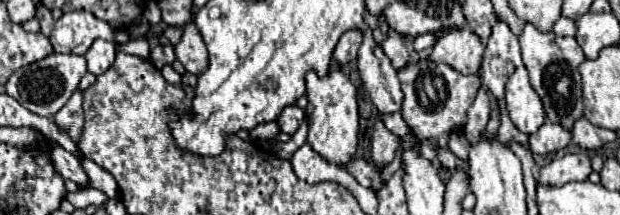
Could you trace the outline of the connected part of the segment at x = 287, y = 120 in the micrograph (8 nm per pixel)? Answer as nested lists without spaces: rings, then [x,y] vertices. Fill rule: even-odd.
[[[288,106],[282,110],[280,118],[278,118],[278,124],[280,124],[280,130],[286,132],[286,134],[294,134],[300,126],[300,122],[304,120],[304,110],[300,110],[298,106]]]

